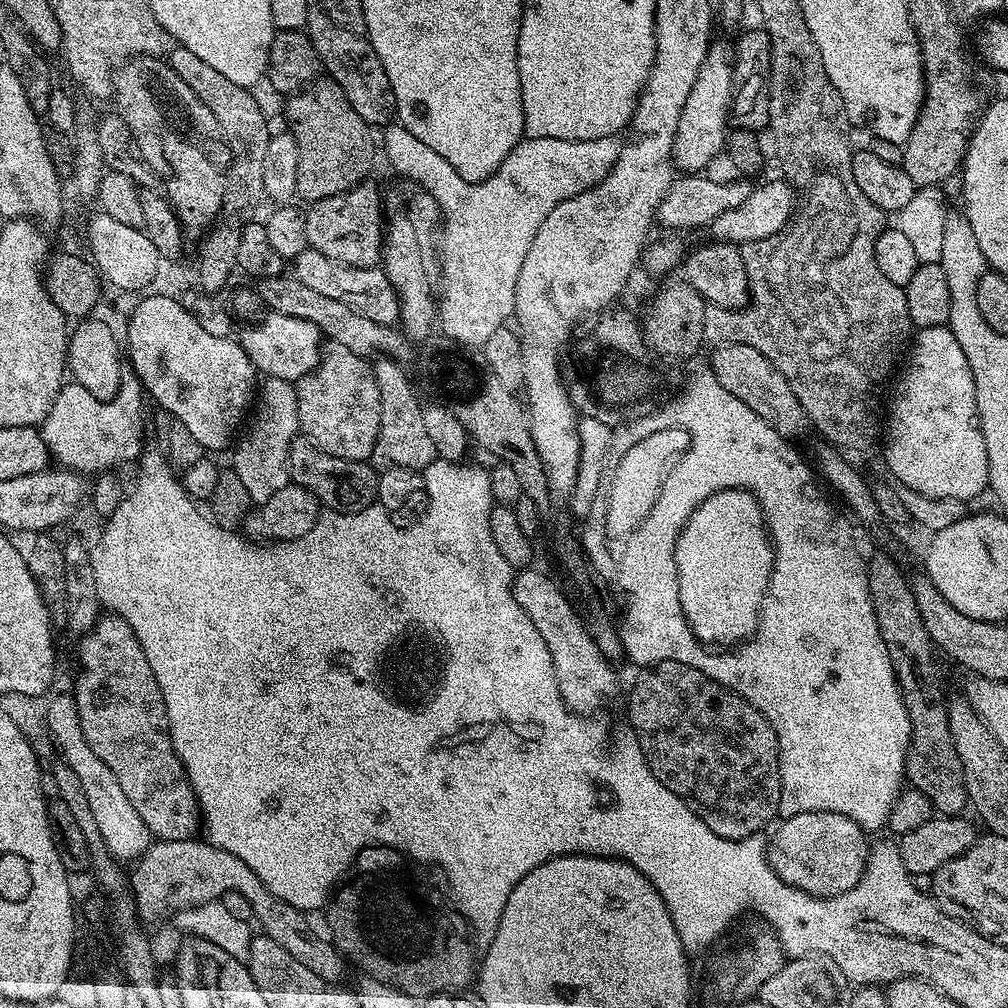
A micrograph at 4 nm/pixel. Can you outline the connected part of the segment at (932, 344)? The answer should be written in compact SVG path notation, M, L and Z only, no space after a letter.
M943 324L919 329L911 337L907 352L908 365L900 377L895 377L897 380L896 389L892 392L892 405L886 408L886 439L883 444L884 456L892 471L891 479L897 485L918 494L926 494L935 500L958 498L972 502L980 491L988 488L988 459L976 405L974 374L970 374L966 354L962 354L962 346L958 346L958 338L954 338L951 328Z

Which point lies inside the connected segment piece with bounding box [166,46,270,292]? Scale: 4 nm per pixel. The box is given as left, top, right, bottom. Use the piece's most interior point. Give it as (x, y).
(240, 118)

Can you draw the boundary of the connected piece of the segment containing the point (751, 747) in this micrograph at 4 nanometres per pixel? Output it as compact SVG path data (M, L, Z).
M667 660L641 667L637 672L640 673L637 674L636 681L633 682L632 689L628 692L628 720L632 723L629 724L631 731L636 734L636 741L640 743L640 749L654 778L658 778L658 782L662 782L662 786L666 786L671 792L678 794L678 798L682 798L682 802L686 802L690 806L690 810L694 810L694 814L698 814L698 818L702 818L702 822L706 822L706 826L710 826L710 830L714 830L714 834L727 840L745 840L747 836L763 833L765 831L763 828L772 819L774 819L773 821L777 819L780 810L780 751L778 750L776 732L770 726L770 722L766 722L763 714L753 704L746 702L746 698L730 691L716 680L710 679L706 674L702 674L702 670L698 670L694 666Z

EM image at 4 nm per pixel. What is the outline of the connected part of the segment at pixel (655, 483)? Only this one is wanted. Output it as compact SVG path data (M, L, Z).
M658 430L650 434L650 438L642 438L642 442L630 446L626 454L614 465L607 483L610 496L606 499L605 518L609 537L627 538L650 514L654 502L658 502L658 494L662 490L662 482L666 482L666 474L676 465L677 460L688 450L690 437L686 430Z

